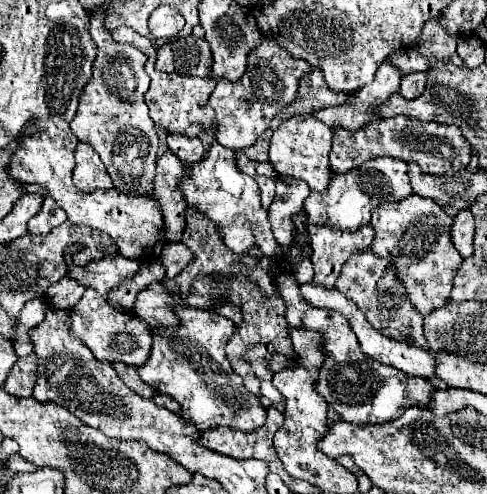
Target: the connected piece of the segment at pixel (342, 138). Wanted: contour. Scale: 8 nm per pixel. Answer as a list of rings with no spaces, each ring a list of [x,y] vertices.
[[[405,114],[373,120],[359,128],[357,132],[349,132],[345,128],[333,128],[333,148],[329,154],[333,172],[347,172],[355,166],[361,166],[365,160],[377,156],[391,156],[405,162],[417,162],[427,174],[445,174],[451,170],[463,170],[469,164],[471,144],[465,140],[457,126],[439,124],[439,122],[423,122]]]

